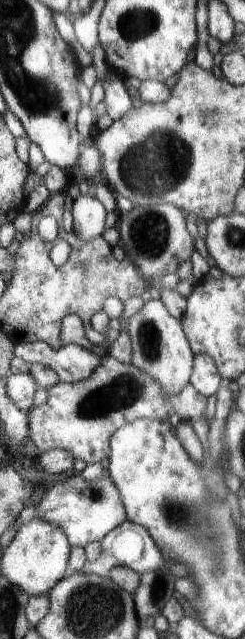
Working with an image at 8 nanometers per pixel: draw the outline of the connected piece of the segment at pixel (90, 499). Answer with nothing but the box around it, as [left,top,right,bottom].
[32,473,127,548]

